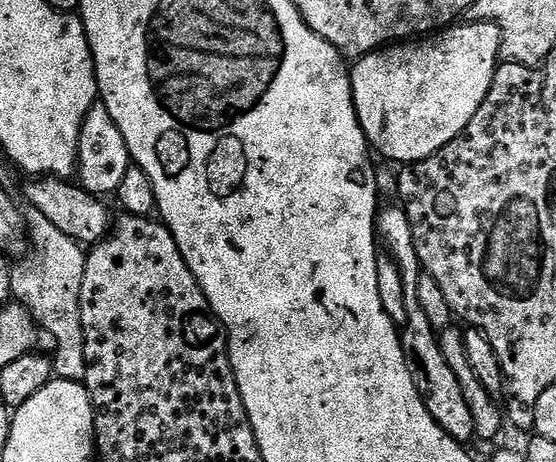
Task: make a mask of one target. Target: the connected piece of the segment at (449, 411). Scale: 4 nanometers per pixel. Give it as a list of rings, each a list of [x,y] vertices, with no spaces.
[[[398,204],[380,208],[377,214],[377,237],[382,248],[390,252],[392,259],[401,271],[401,279],[408,297],[405,299],[407,321],[401,326],[403,354],[407,360],[409,371],[413,375],[413,383],[423,395],[429,415],[453,438],[454,441],[467,443],[475,437],[473,427],[473,411],[469,411],[469,403],[465,403],[465,391],[453,375],[453,367],[445,363],[445,355],[439,350],[439,333],[429,323],[425,311],[421,311],[421,303],[416,299],[417,283],[421,266],[417,247],[413,247],[413,227],[409,227],[409,219]]]

